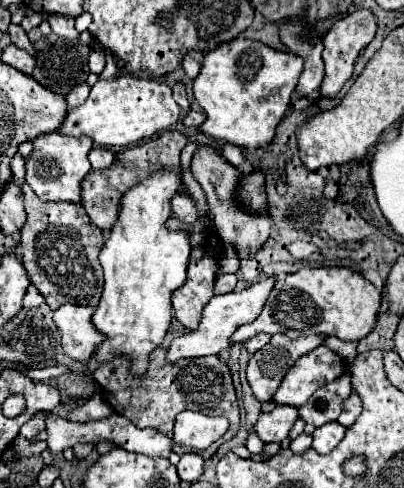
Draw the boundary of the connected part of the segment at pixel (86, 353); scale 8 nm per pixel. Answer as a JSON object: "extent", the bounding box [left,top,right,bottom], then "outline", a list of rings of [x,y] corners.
{"extent":[54,303,104,383],"outline":[[[66,303],[64,307],[54,311],[54,323],[62,335],[62,349],[68,357],[80,361],[86,369],[86,381],[94,383],[94,375],[88,369],[88,361],[92,357],[92,349],[104,341],[96,329],[92,329],[92,313],[94,307],[78,307]]]}

